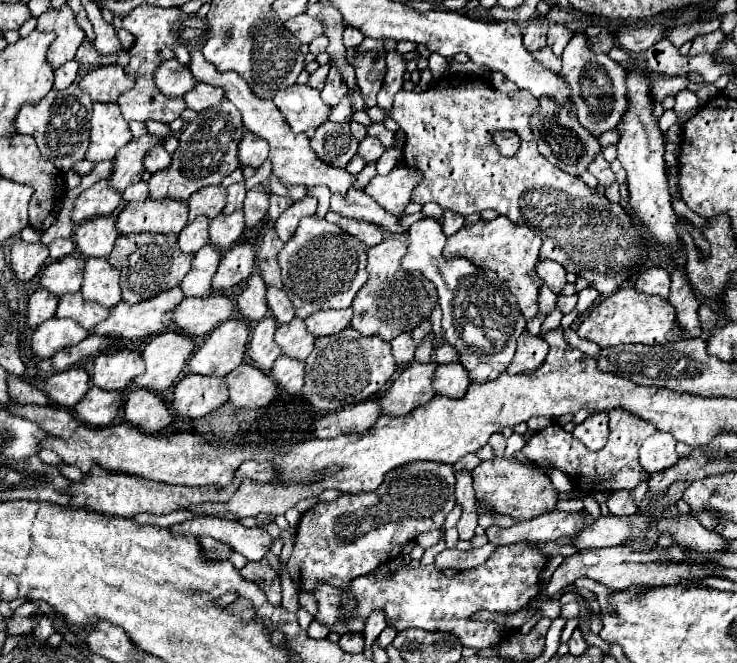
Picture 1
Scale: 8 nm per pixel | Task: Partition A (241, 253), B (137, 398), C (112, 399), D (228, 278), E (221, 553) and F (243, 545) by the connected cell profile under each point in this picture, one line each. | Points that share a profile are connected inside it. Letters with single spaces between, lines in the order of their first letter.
A D
B
C
E
F

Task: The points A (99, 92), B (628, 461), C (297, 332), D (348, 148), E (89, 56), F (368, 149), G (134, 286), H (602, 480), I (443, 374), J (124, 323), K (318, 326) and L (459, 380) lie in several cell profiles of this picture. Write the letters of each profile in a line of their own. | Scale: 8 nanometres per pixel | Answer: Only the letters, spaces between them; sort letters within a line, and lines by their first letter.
A
B H
C
D
E
F
G
I L
J
K

